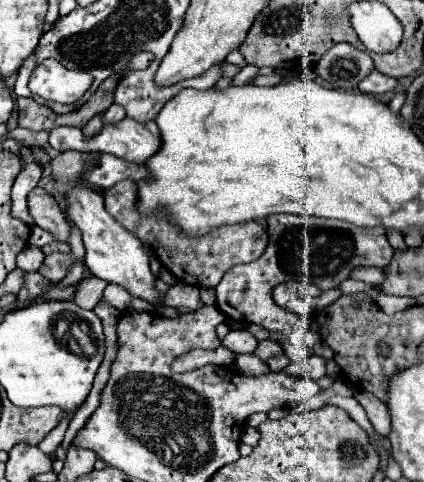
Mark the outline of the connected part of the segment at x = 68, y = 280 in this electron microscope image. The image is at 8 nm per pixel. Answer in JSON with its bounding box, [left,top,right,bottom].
[60,261,84,287]

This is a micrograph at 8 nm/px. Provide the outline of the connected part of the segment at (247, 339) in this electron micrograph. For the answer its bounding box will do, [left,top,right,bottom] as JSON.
[222,329,258,353]

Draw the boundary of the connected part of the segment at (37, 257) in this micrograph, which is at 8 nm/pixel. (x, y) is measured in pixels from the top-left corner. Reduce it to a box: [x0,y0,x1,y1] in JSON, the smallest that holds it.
[18,245,44,271]

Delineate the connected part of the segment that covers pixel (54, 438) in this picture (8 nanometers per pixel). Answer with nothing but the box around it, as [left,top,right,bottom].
[38,417,72,454]

